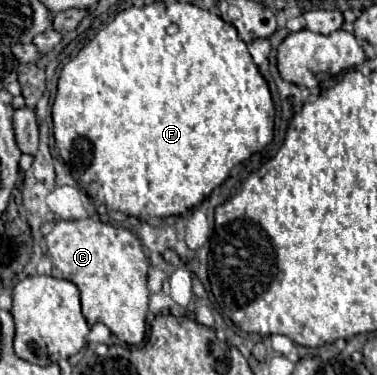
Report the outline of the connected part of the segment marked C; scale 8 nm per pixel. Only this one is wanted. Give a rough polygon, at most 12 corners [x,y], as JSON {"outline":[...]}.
{"outline":[[57,220],[53,276],[85,320],[135,346],[147,326],[149,258],[127,228]]}

